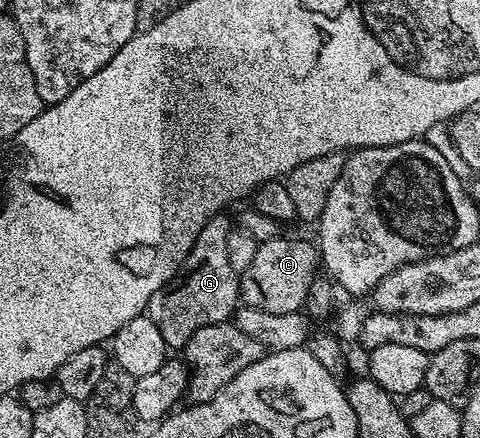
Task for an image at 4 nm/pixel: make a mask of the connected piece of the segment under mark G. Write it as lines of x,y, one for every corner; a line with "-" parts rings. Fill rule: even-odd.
221,212
208,221
206,228
198,232
198,240
180,266
180,273
150,296
147,316
154,320
158,332
162,332
162,340
170,348
182,348
198,328
229,321
238,309
240,280
226,257
226,236
230,229
226,215

